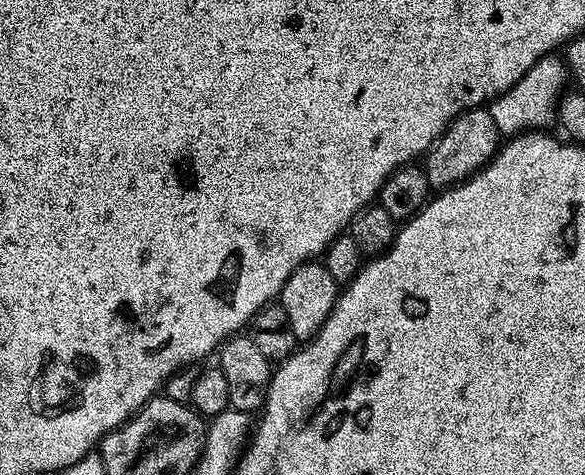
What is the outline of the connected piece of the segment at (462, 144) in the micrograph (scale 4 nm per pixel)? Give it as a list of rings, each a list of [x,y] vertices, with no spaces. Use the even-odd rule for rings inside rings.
[[[489,108],[466,109],[446,128],[425,154],[424,168],[431,190],[441,191],[465,181],[479,169],[483,169],[494,158],[499,148],[500,134]]]

